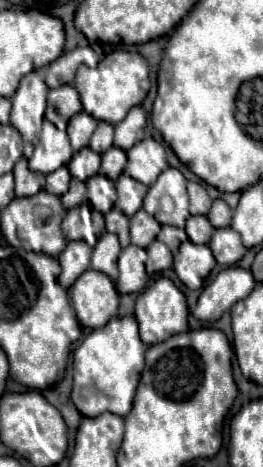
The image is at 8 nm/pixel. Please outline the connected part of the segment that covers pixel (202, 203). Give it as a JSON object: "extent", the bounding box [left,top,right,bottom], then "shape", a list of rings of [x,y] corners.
{"extent":[188,182,212,214],"shape":[[[188,182],[188,198],[190,198],[190,212],[192,214],[208,214],[212,200],[208,198],[206,190],[198,182]]]}

